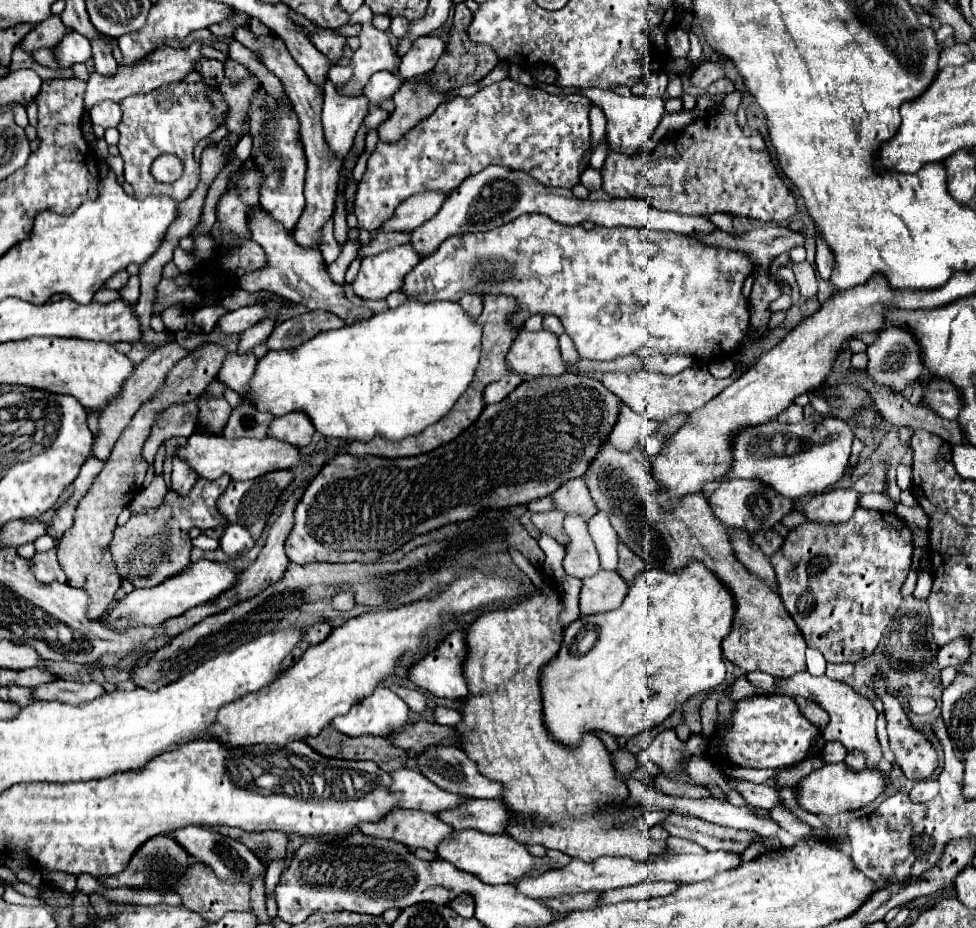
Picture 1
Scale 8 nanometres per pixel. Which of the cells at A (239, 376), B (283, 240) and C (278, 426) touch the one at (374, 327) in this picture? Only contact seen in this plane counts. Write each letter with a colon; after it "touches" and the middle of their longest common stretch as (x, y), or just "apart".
A: touches (251, 379)
B: touches (360, 320)
C: touches (301, 411)

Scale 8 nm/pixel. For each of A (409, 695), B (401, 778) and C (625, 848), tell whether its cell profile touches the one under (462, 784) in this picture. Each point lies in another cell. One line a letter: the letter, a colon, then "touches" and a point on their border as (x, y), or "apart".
A: apart
B: touches (442, 787)
C: touches (481, 772)

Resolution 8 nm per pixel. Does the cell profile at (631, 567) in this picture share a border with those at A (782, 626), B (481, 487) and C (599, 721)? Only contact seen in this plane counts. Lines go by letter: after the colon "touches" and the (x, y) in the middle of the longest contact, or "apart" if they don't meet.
A: touches (635, 552)
B: apart
C: touches (637, 574)

